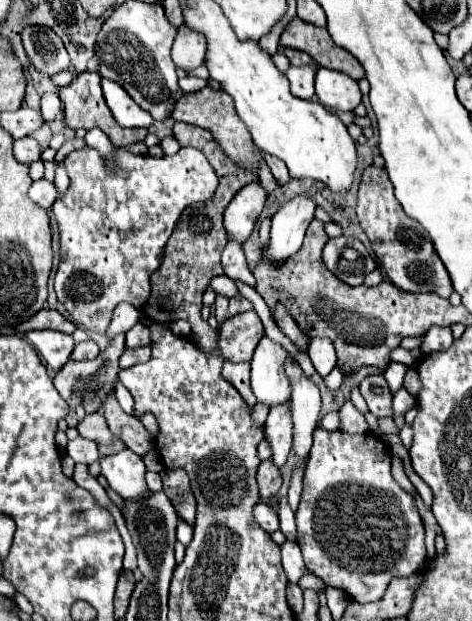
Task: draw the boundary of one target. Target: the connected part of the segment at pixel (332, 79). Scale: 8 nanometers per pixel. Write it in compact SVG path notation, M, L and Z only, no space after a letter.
M320 67L316 73L316 97L330 111L354 111L362 99L358 81L326 67Z

